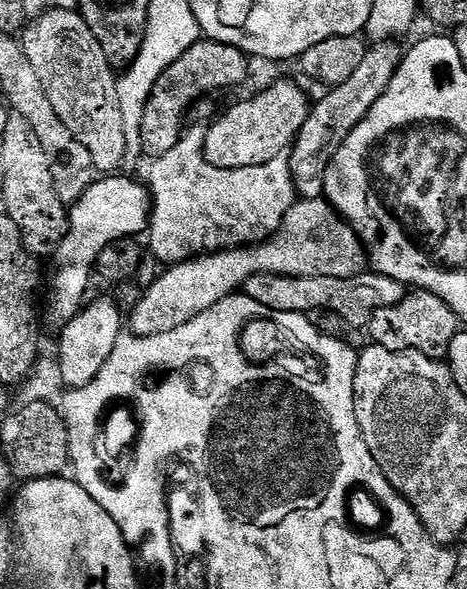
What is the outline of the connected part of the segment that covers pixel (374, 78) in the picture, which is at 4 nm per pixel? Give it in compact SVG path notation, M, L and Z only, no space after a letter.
M398 41L374 43L353 75L343 84L332 87L327 92L328 95L319 102L316 101L312 107L287 160L300 199L319 199L325 196L324 186L329 180L333 156L385 94L403 63L405 50L399 45Z

